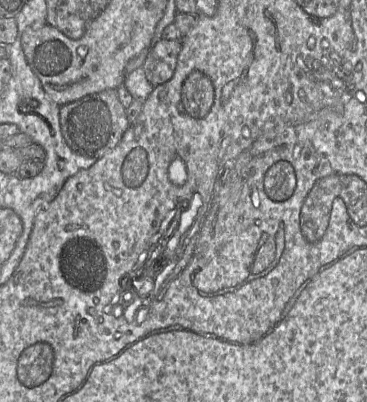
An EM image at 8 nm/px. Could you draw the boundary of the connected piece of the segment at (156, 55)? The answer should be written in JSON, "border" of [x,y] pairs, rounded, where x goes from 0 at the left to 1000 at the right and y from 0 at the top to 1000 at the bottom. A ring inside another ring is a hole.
{"border":[[[447,95],[411,114],[387,169],[401,199],[420,216],[466,197],[493,119],[493,100],[452,100]]]}

